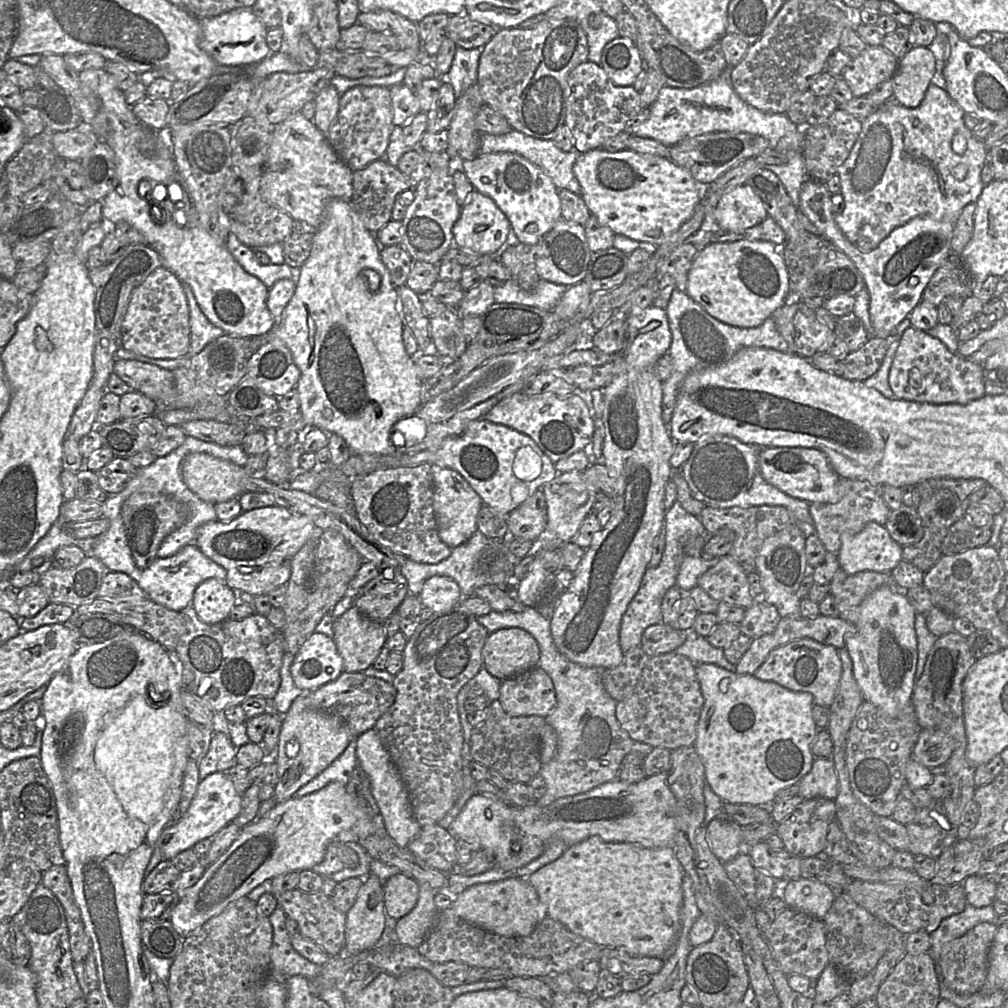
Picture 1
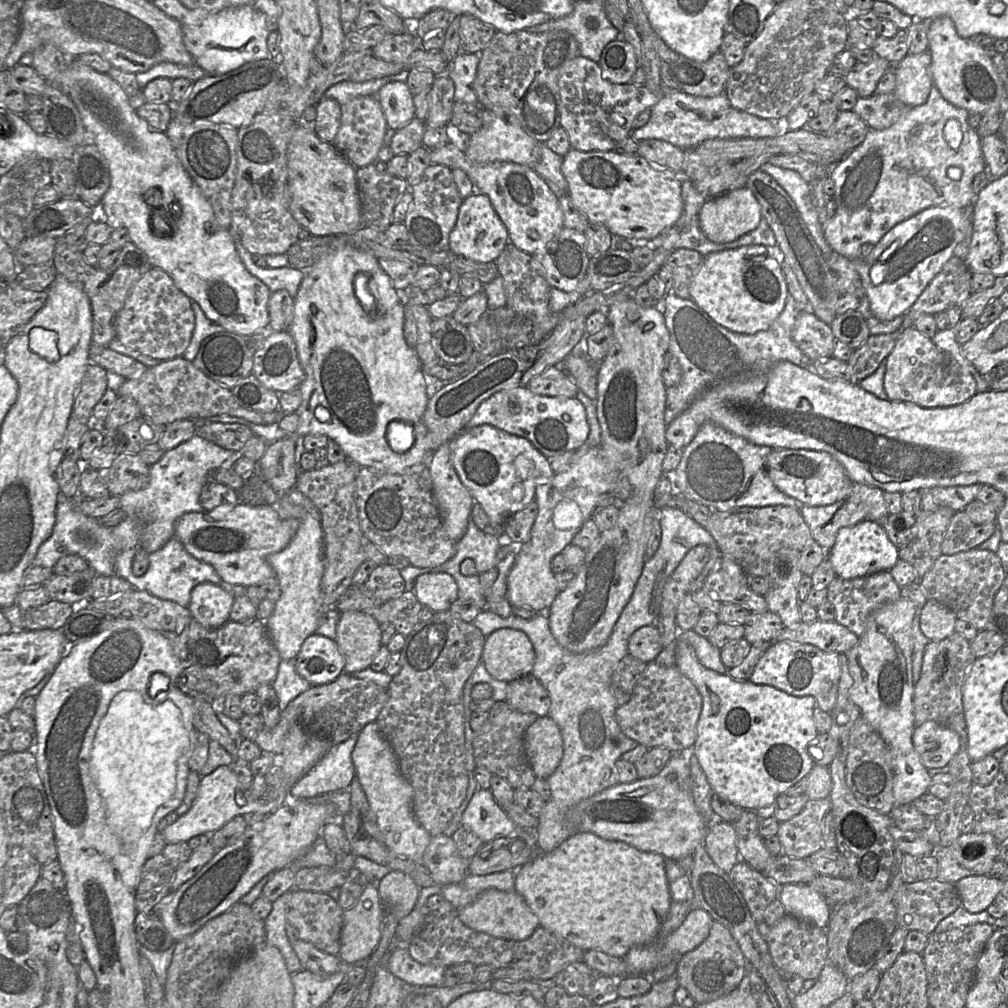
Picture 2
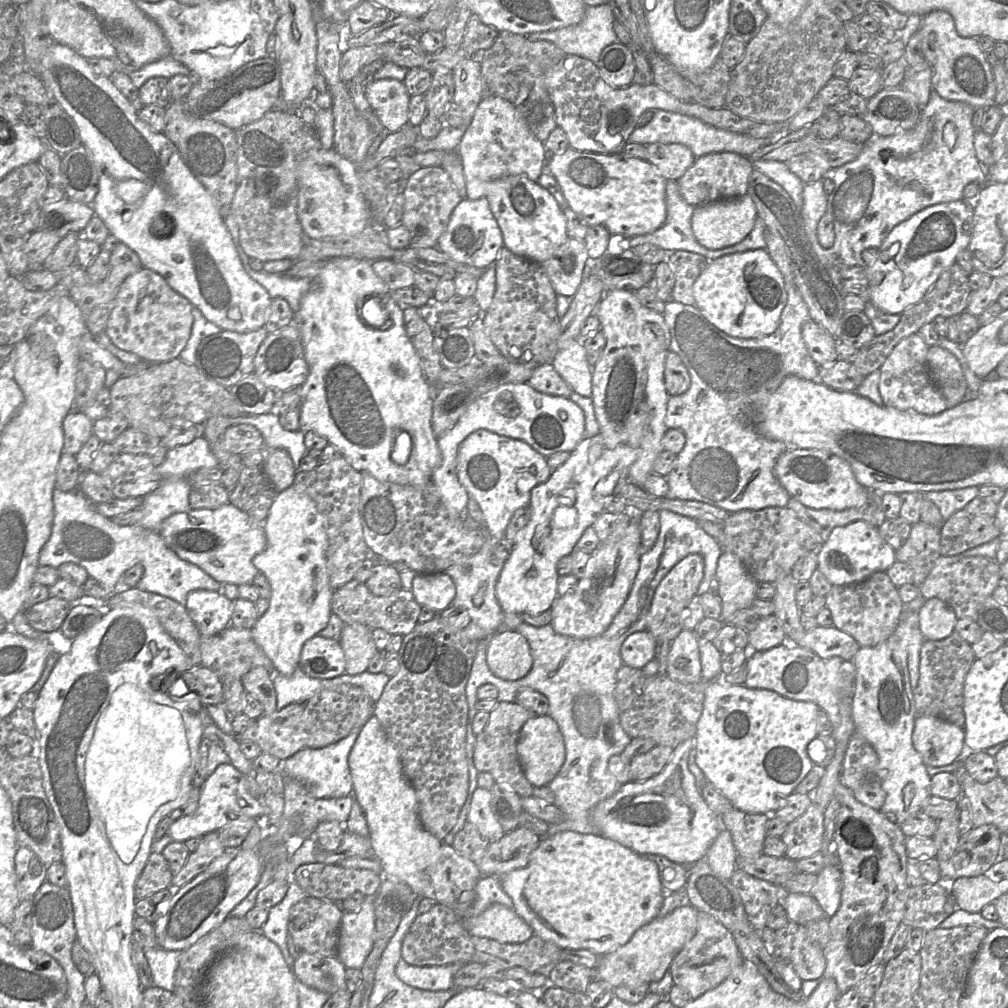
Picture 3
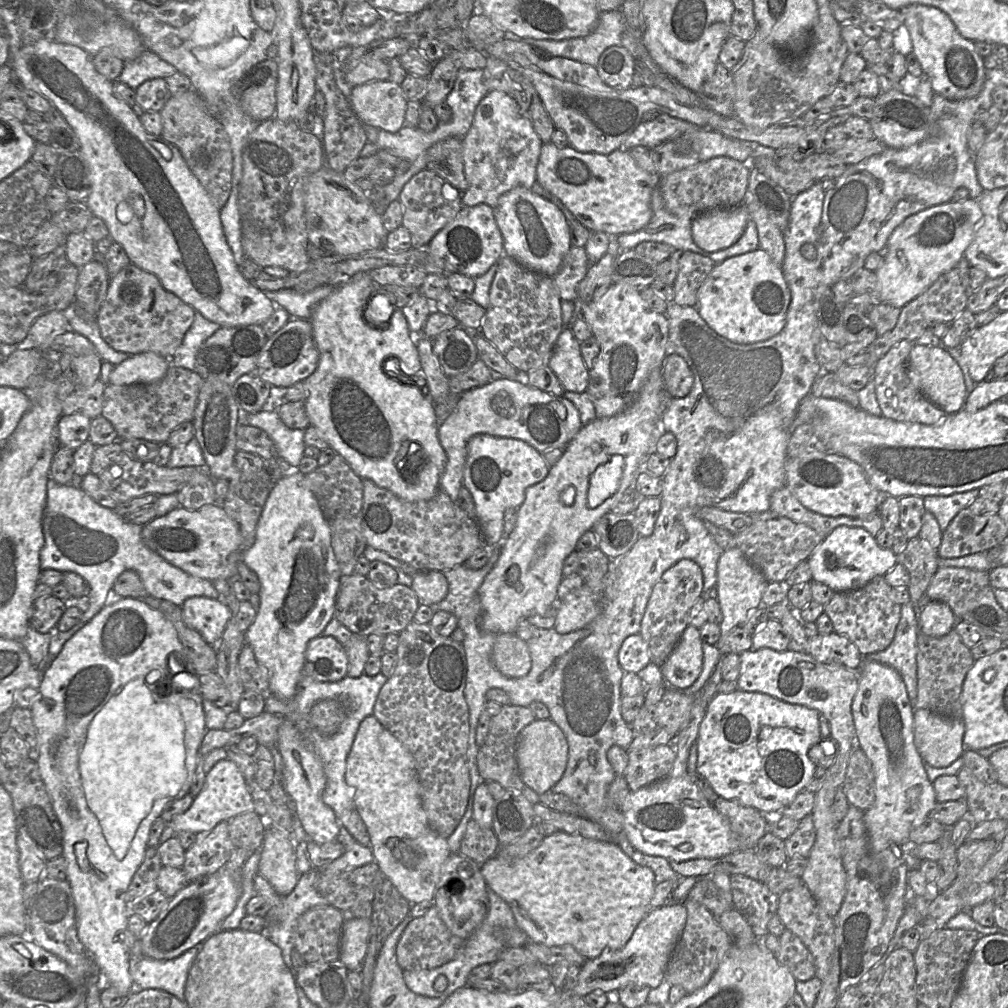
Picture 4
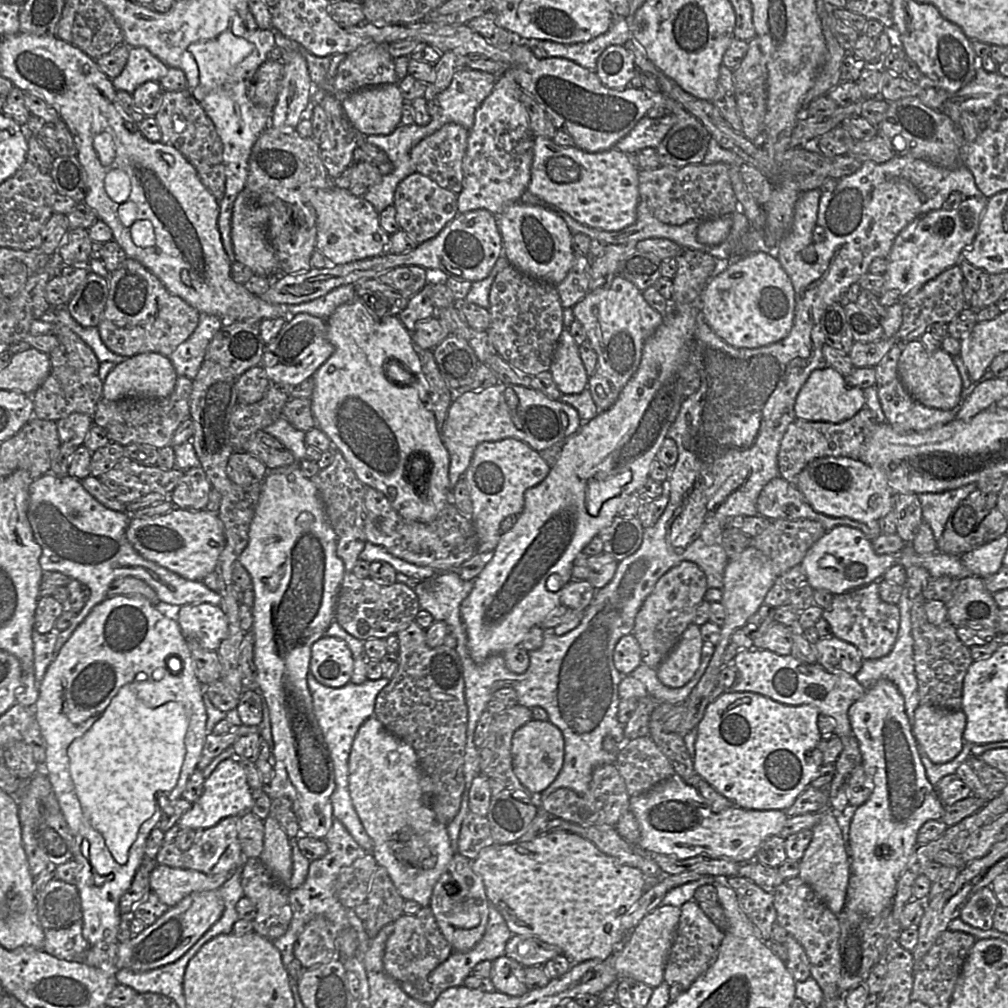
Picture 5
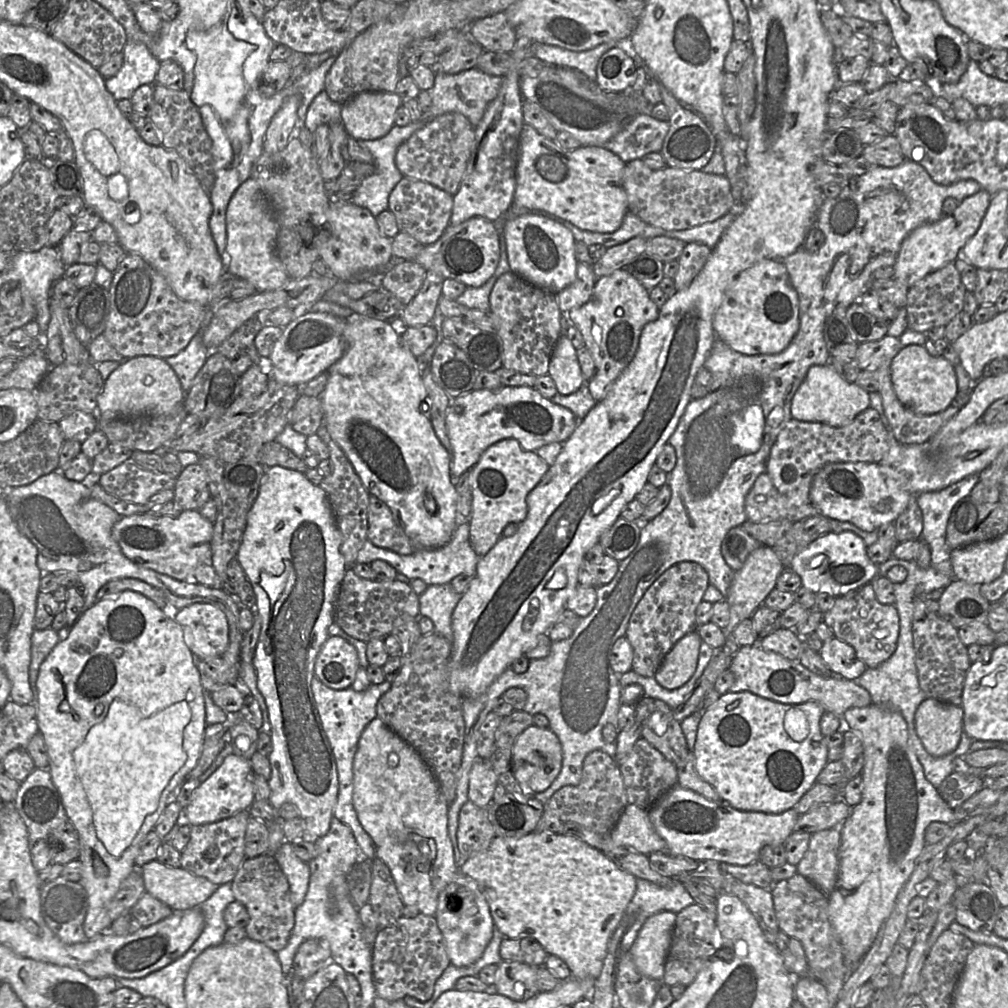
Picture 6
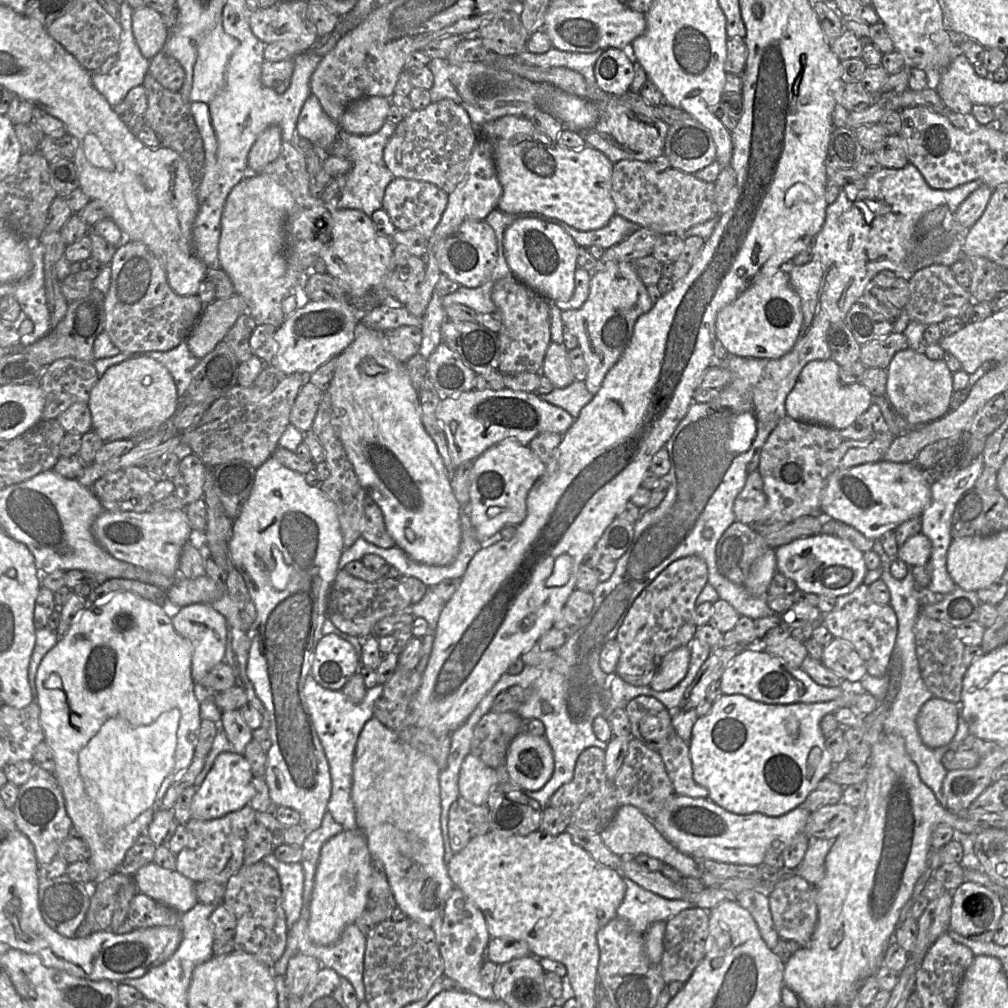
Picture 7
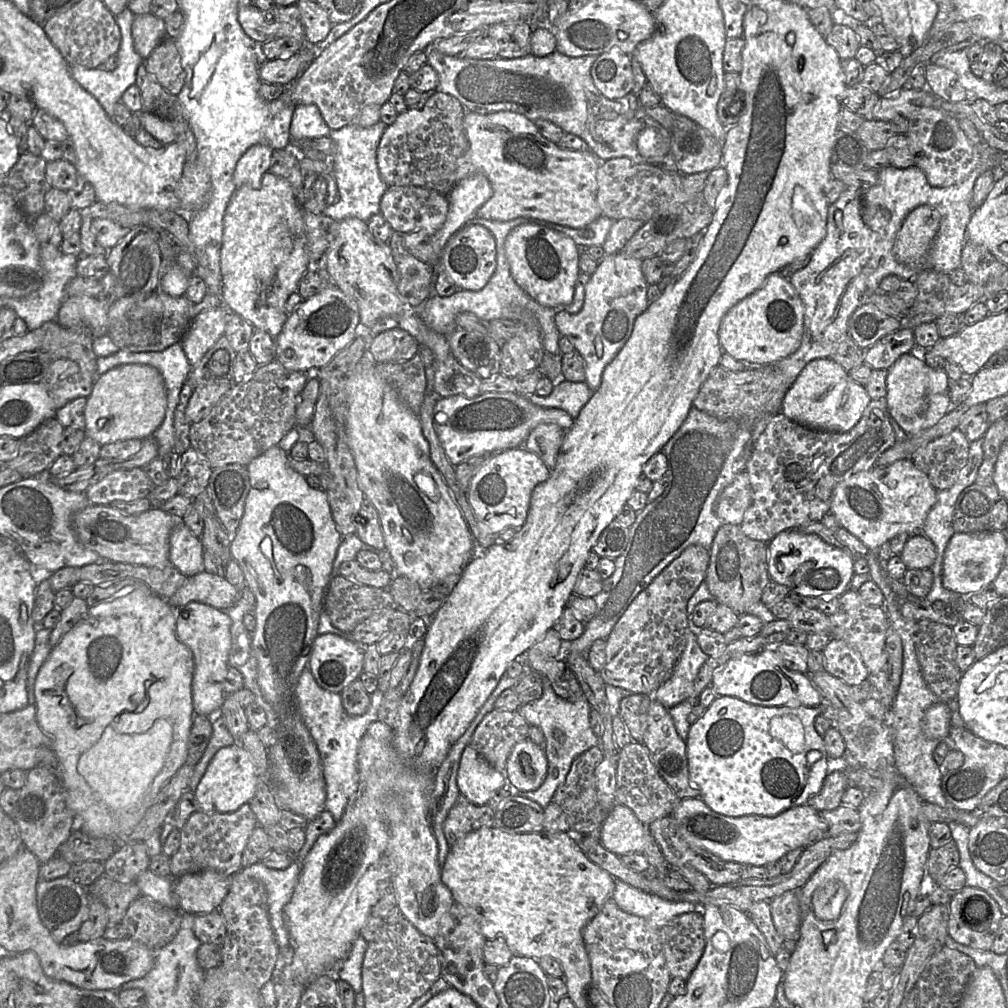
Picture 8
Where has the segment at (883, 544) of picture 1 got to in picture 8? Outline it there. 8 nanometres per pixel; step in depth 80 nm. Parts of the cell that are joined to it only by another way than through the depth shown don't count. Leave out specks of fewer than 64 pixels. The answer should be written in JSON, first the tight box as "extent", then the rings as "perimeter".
{"extent":[768,529,855,596],"perimeter":[[[797,529],[778,533],[768,544],[768,574],[770,580],[785,585],[791,593],[802,596],[841,596],[855,575],[855,559],[846,551],[830,545],[816,534]]]}

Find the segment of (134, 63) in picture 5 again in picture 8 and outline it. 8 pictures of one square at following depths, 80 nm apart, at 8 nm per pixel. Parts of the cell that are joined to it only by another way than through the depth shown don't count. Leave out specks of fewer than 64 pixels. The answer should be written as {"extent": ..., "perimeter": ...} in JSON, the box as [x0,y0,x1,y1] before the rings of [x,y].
{"extent":[69,7,144,118],"perimeter":[[[127,7],[117,16],[115,20],[121,32],[120,47],[117,52],[118,66],[113,71],[105,71],[100,68],[85,68],[78,65],[69,65],[72,77],[90,94],[92,94],[112,118],[114,106],[121,100],[123,93],[131,85],[135,85],[138,67],[144,63],[144,59],[136,52],[132,38],[132,23],[135,15]]]}

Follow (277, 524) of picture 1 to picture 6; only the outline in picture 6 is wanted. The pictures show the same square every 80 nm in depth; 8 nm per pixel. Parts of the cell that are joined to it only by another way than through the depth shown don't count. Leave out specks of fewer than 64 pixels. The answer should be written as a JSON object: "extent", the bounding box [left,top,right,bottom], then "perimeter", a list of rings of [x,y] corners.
{"extent":[111,510,213,582],"perimeter":[[[183,510],[177,516],[153,517],[145,513],[123,516],[114,524],[111,534],[123,554],[131,561],[174,579],[194,582],[192,575],[196,567],[203,563],[211,564],[213,528],[213,523],[205,519],[198,510]]]}

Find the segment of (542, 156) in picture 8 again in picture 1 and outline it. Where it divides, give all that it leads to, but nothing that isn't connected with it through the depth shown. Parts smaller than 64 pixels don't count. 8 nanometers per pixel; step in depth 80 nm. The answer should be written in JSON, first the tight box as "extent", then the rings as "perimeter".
{"extent":[573,149,701,246],"perimeter":[[[595,149],[582,153],[573,166],[573,173],[580,184],[582,199],[601,225],[609,227],[615,235],[620,234],[654,246],[659,246],[679,230],[693,216],[700,201],[701,183],[697,182],[687,169],[677,165],[670,158],[640,154],[630,149],[618,152]]]}

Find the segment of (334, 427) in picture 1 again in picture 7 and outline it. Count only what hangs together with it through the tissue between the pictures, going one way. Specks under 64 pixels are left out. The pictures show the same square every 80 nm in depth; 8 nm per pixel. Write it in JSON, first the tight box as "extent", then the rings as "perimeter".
{"extent":[328,320,462,566],"perimeter":[[[360,320],[355,328],[355,339],[340,355],[336,357],[335,375],[328,387],[331,404],[334,411],[334,426],[338,437],[352,463],[357,478],[369,496],[382,510],[385,526],[395,541],[396,547],[403,550],[412,560],[427,565],[446,566],[453,562],[458,554],[462,539],[461,506],[456,499],[451,479],[448,476],[443,459],[437,446],[425,430],[422,423],[422,408],[418,392],[412,385],[404,363],[397,361],[384,347],[385,332],[366,327]]]}

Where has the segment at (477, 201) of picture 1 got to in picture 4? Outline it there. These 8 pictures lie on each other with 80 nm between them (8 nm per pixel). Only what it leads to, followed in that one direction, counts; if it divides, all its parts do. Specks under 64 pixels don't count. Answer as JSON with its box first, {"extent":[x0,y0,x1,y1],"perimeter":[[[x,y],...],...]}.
{"extent":[426,204,503,279],"perimeter":[[[487,204],[463,206],[454,219],[447,223],[426,247],[432,256],[445,262],[445,269],[449,273],[474,279],[485,274],[498,262],[503,253],[503,237],[494,216],[494,209]]]}

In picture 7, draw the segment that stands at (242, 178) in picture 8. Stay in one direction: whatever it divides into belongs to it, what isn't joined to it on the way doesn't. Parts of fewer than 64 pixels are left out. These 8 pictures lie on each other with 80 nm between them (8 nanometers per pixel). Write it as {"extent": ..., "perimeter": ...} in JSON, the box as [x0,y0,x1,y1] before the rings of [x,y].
{"extent":[248,126,281,174],"perimeter":[[[278,126],[268,127],[253,144],[248,154],[248,174],[259,174],[281,152],[281,129]]]}

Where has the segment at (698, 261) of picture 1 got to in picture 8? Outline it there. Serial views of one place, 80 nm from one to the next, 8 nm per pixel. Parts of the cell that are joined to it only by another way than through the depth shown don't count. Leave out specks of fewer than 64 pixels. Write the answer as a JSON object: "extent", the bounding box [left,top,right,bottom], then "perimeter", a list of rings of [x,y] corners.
{"extent":[718,272,804,367],"perimeter":[[[779,272],[771,274],[759,289],[739,301],[724,315],[718,330],[721,348],[747,367],[773,366],[800,347],[804,315],[804,303],[789,278]]]}

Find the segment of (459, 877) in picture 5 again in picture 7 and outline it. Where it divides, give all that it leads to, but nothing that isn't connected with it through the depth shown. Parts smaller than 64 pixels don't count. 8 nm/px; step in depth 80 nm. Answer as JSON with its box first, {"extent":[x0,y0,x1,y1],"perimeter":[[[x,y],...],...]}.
{"extent":[431,886,495,1000],"perimeter":[[[454,886],[453,892],[431,927],[444,963],[443,975],[458,982],[463,991],[485,1000],[495,1000],[493,985],[485,983],[480,976],[482,964],[486,960],[486,947],[490,940],[486,921],[482,912],[461,889]]]}

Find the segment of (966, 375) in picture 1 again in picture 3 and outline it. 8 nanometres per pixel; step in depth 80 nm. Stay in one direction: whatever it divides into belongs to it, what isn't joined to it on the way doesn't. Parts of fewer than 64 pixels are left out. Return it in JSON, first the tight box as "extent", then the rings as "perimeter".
{"extent":[879,333,947,415],"perimeter":[[[914,333],[902,339],[892,350],[880,367],[879,393],[883,405],[898,410],[914,410],[924,415],[937,415],[947,409],[947,401],[935,382],[928,366],[927,353],[929,346],[920,333]]]}

